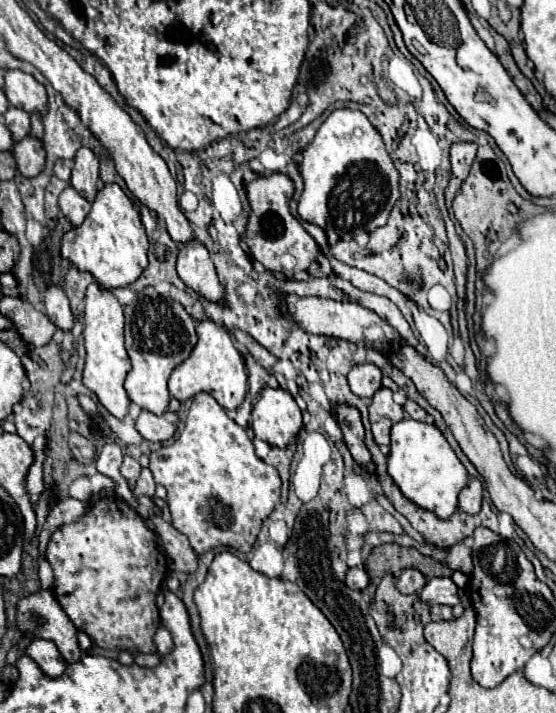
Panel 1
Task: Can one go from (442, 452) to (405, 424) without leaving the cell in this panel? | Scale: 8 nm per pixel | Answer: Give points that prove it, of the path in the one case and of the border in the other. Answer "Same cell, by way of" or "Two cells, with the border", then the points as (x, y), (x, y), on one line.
Same cell, by way of (433, 452)

